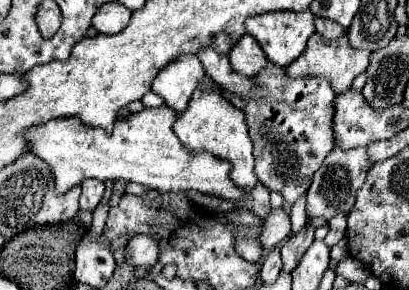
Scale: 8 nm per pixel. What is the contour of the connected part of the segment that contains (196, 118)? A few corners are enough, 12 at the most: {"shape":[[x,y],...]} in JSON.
{"shape":[[200,86],[172,130],[190,152],[232,164],[246,194],[258,184],[242,110]]}

